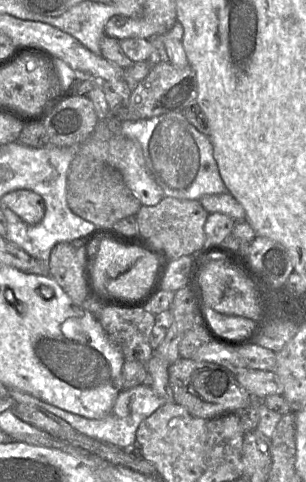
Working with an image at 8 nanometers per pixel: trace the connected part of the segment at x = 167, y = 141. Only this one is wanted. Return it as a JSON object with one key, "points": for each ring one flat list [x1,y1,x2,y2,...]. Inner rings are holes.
{"points":[[169,112,144,120,121,121,119,125,122,135,141,145,148,173,165,196,199,201,205,195,229,193,220,176,209,137,199,132,182,112]]}

